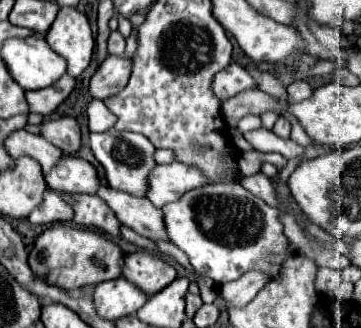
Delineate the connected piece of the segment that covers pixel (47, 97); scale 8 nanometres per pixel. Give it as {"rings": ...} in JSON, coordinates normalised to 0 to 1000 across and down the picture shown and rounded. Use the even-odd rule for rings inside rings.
{"rings":[[[180,226],[147,262],[119,268],[119,274],[97,274],[97,280],[75,280],[69,293],[75,293],[80,329],[86,329],[91,348],[136,354],[202,280],[202,268],[208,268],[208,238]]]}

